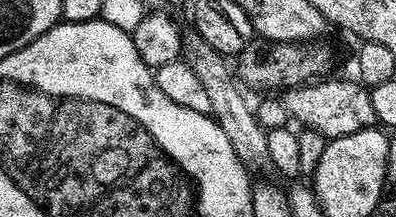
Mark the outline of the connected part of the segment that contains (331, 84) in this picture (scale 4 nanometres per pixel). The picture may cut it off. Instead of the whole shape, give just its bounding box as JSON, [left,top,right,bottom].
[283,78,377,140]

